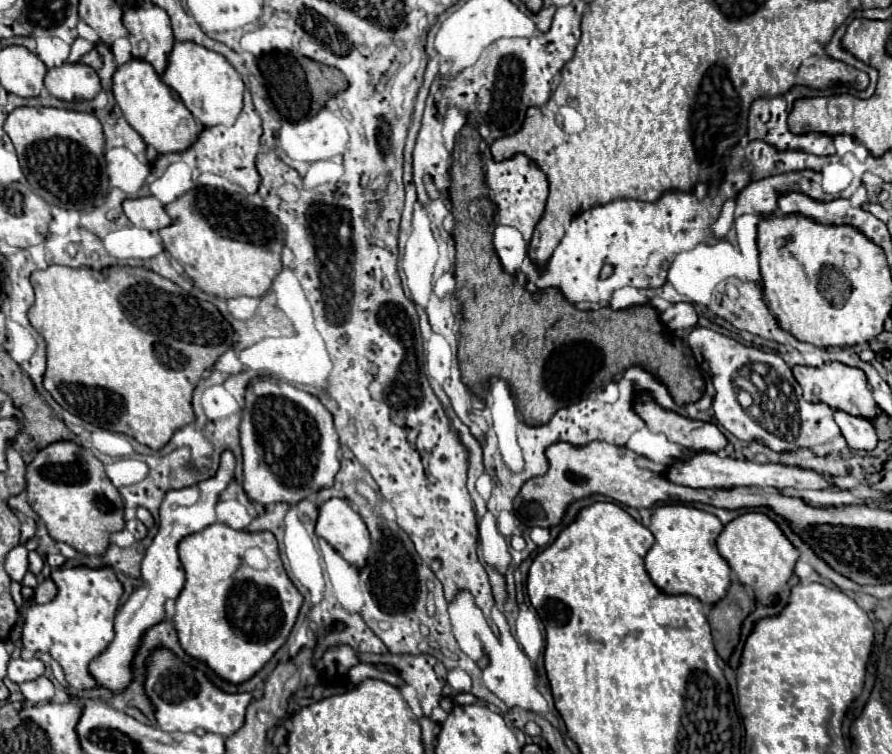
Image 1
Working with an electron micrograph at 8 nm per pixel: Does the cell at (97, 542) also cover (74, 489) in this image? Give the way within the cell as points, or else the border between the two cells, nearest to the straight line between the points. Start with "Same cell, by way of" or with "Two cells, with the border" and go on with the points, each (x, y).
Same cell, by way of (83, 516)

